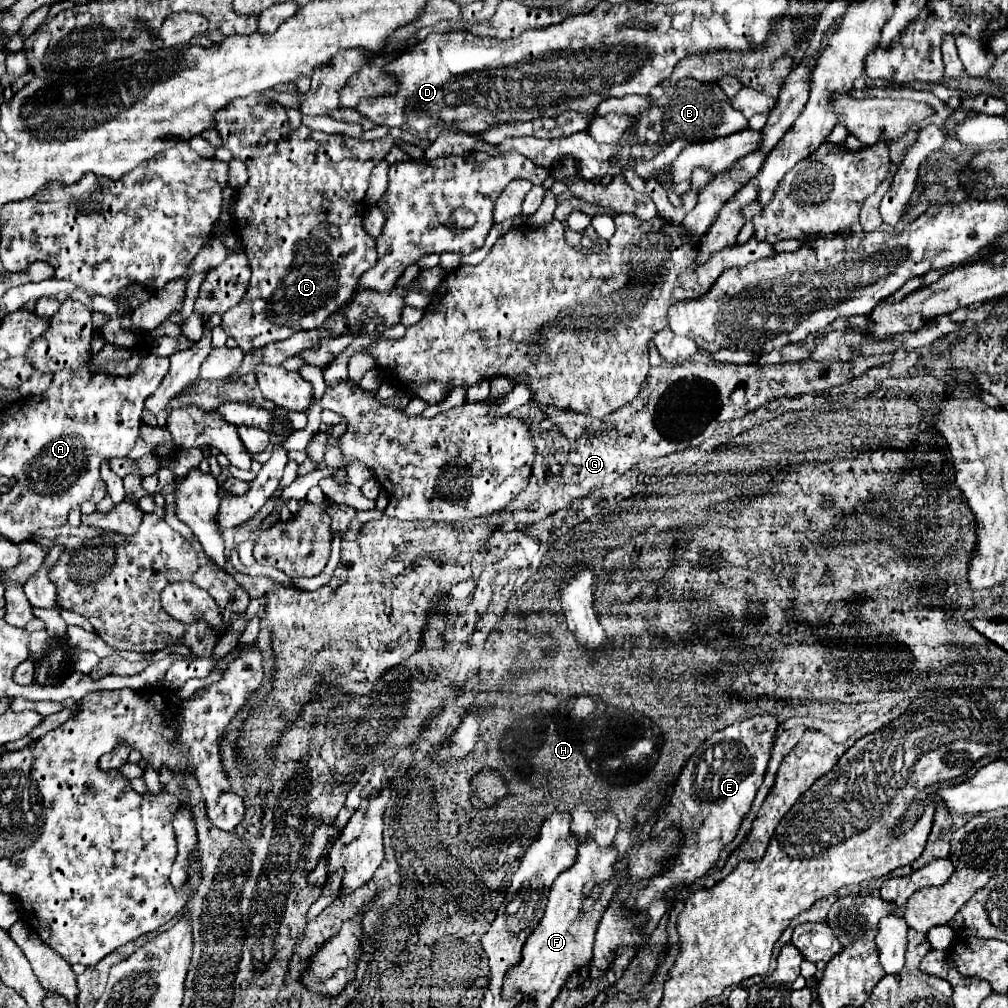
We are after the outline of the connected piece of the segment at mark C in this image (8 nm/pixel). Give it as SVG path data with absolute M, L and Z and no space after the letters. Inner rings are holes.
M251 94L251 96L245 96L245 98L235 100L235 104L231 104L231 108L225 108L223 112L219 112L219 116L215 116L215 124L217 124L215 128L219 130L219 134L223 138L223 144L231 150L231 154L235 158L243 160L247 164L247 170L249 170L249 182L247 182L247 186L237 192L235 216L237 214L245 214L247 216L247 222L241 222L239 220L239 238L243 242L243 248L245 248L247 258L251 260L251 272L253 272L253 276L251 276L251 284L247 288L247 296L243 296L243 300L235 308L231 308L231 310L227 310L223 314L221 326L227 332L227 336L231 336L231 338L237 340L237 344L239 344L239 348L243 352L251 352L251 350L257 350L257 348L265 348L271 342L285 340L285 338L289 338L295 332L319 328L319 324L323 324L327 320L327 316L331 316L331 312L339 310L351 298L351 292L353 292L359 276L377 264L379 258L377 258L377 250L375 250L375 240L363 230L363 212L365 212L363 198L365 198L365 192L369 188L371 170L375 168L375 164L379 164L381 160L385 160L385 156L389 154L389 150L393 148L395 142L393 142L391 136L385 136L383 140L373 140L373 142L359 142L357 138L349 138L349 136L343 138L343 136L335 136L335 134L313 132L307 126L299 126L297 130L293 130L289 126L285 108L281 104L277 104L277 102L273 102L273 100L267 100L261 94ZM331 224L341 230L341 236L339 238L331 238L329 236L327 226L331 226Z

